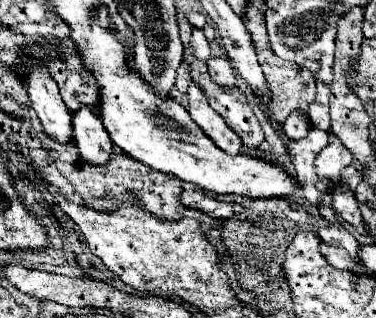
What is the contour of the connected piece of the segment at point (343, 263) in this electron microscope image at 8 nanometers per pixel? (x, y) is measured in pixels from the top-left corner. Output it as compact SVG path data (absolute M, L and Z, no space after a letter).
M322 245L322 253L326 255L326 259L338 267L338 269L352 269L352 259L346 255L346 251L342 249L336 249L336 247L330 247L330 245Z

